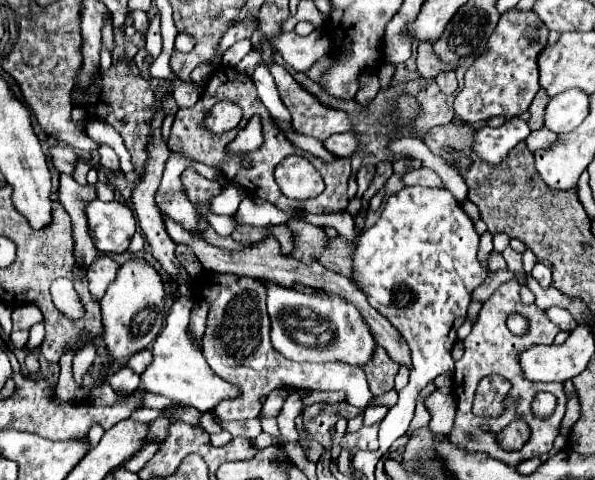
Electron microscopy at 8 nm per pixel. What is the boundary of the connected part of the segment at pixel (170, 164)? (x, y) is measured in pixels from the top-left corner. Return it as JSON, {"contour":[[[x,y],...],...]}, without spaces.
{"contour":[[[170,151],[170,157],[166,161],[166,167],[164,167],[162,183],[160,183],[158,191],[156,191],[156,203],[168,217],[178,221],[184,229],[198,231],[196,229],[198,213],[192,207],[192,203],[188,201],[188,197],[184,195],[182,183],[180,183],[182,171],[188,168],[194,168],[206,179],[216,180],[216,172],[211,167],[184,157],[182,153]]]}

